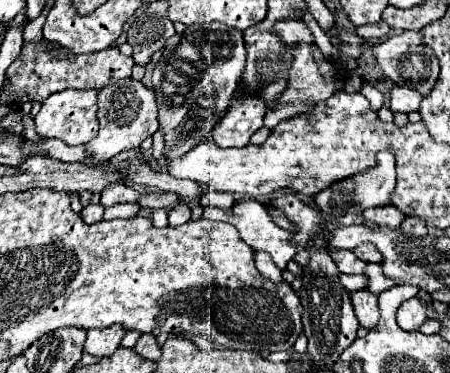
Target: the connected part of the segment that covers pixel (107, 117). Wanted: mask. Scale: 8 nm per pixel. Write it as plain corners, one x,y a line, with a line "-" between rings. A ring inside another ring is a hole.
121,79
119,83
111,83
99,89
99,133
91,143
85,145
87,157
105,161
117,155
123,149
139,147
143,139
153,135
159,129
157,121
157,103
155,93
147,89
141,81
135,79

